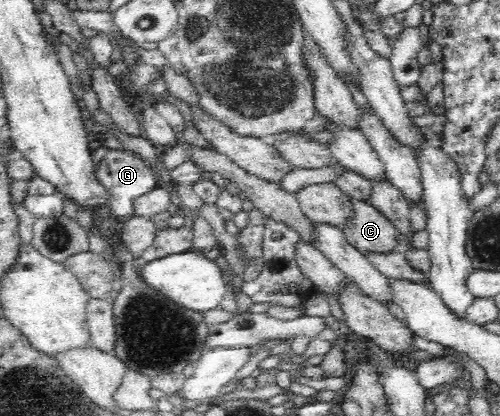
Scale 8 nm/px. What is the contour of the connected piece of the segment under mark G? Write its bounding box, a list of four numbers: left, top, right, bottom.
[96,147,159,219]

